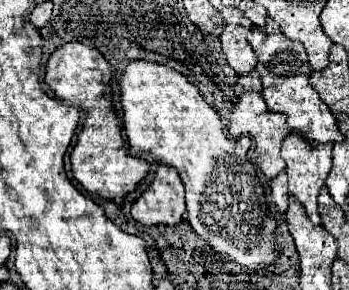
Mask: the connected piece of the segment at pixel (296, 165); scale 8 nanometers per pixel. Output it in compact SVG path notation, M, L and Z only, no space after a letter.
M291 132L281 144L281 156L287 162L285 172L289 176L289 192L305 206L307 216L311 218L313 224L321 224L321 218L317 212L317 196L319 196L319 190L325 186L325 178L331 170L331 148L333 144L311 146L307 138L303 138L303 134L299 132Z

